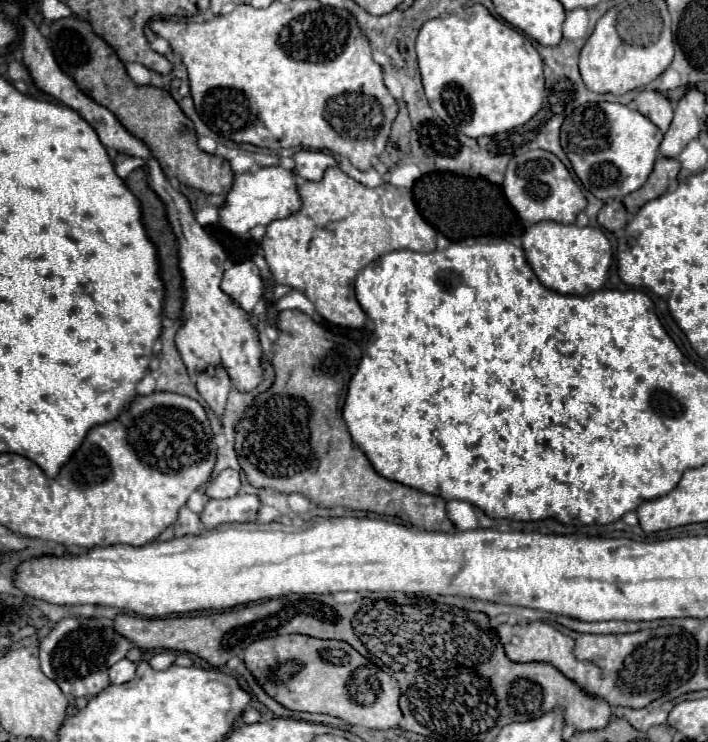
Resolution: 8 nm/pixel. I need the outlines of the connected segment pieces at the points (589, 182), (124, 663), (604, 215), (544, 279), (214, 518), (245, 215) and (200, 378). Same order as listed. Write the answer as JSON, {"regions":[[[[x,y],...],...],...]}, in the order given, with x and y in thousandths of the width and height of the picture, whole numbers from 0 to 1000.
{"regions":[[[[826,139],[792,168],[792,195],[821,247],[846,268],[900,257],[922,230],[936,179],[908,152],[877,139]]],[[[171,888],[154,902],[154,915],[160,923],[171,923],[191,915],[191,894],[185,894],[182,888]]],[[[863,268],[852,276],[846,284],[843,298],[857,309],[857,311],[874,311],[886,301],[886,282],[874,268]]],[[[770,298],[750,303],[739,314],[736,325],[742,346],[761,379],[787,395],[832,398],[838,392],[852,389],[852,384],[860,376],[866,338],[860,322],[846,306],[815,306]]],[[[338,664],[326,673],[295,673],[284,691],[284,705],[290,713],[301,713],[301,708],[312,705],[357,705],[363,702],[363,689],[369,683],[369,675],[363,667]]],[[[397,222],[388,225],[369,225],[363,233],[340,233],[332,236],[329,252],[321,260],[318,279],[309,287],[309,301],[332,314],[346,317],[360,303],[377,303],[388,295],[408,292],[425,282],[425,265],[419,260],[419,236],[411,228],[400,228]]],[[[298,495],[295,500],[278,505],[278,527],[301,551],[301,557],[312,562],[318,557],[318,543],[323,532],[323,505],[318,495]]]]}

